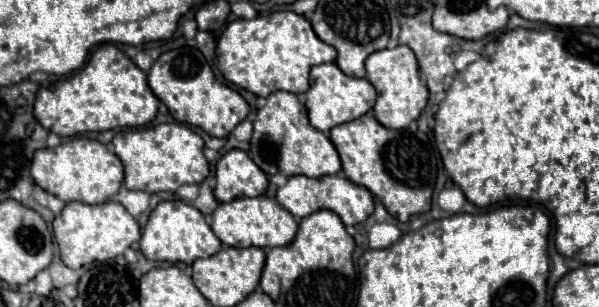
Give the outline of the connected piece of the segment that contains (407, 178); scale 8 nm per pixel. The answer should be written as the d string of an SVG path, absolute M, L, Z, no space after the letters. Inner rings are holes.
M365 114L331 128L331 140L341 156L345 176L375 194L399 222L407 222L413 214L429 212L437 178L437 156L423 132L389 130L373 114Z

